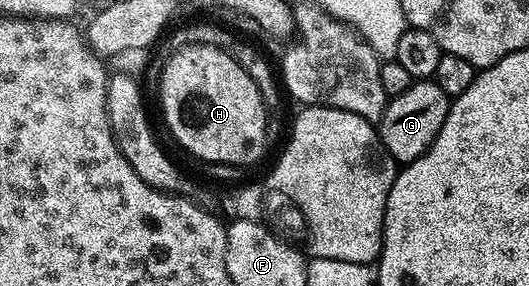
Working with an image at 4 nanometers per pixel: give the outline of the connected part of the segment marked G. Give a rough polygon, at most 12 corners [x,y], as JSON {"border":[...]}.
{"border":[[414,81],[389,98],[378,130],[397,164],[428,151],[450,96]]}

